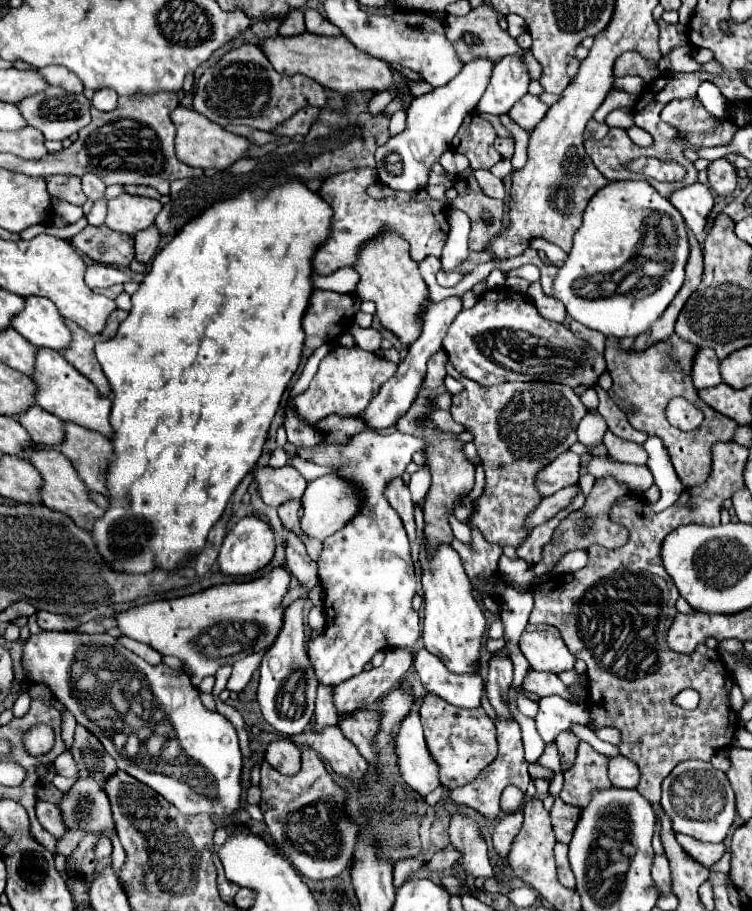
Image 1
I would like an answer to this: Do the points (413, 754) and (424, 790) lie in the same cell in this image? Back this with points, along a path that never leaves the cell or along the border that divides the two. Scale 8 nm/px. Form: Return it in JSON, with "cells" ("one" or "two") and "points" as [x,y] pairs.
{"cells":"one","points":[[421,772]]}

